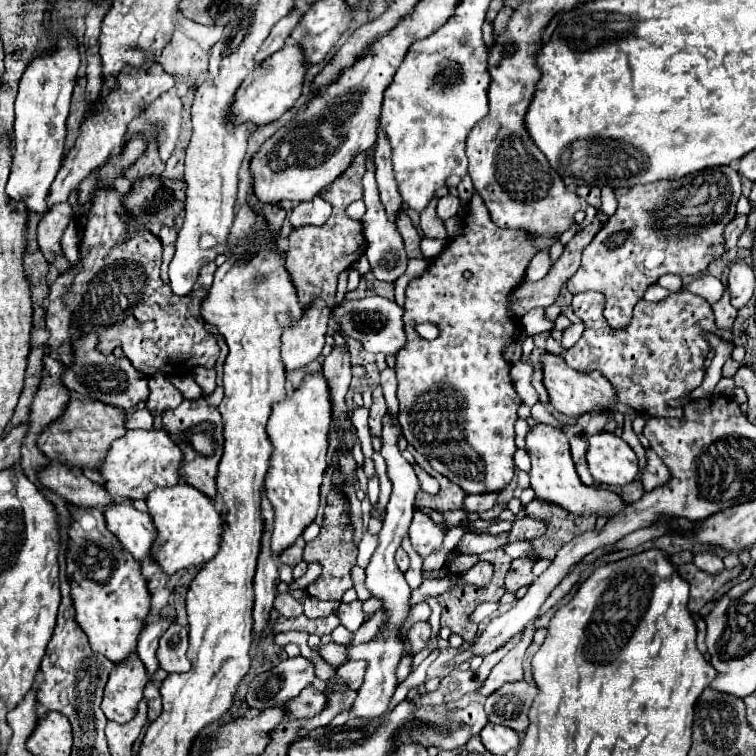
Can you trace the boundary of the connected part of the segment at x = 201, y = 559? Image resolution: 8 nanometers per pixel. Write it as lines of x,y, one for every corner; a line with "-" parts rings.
178,482
172,488
154,490
146,498
146,506
156,528
156,542
150,556
160,564
164,574
172,576
190,566
204,564
216,556
222,532
222,516
216,504
200,490

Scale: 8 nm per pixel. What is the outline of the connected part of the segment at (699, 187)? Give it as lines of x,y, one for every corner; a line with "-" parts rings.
708,168
702,172
694,172
684,176
682,180
662,180
652,184
636,184
632,188
616,188
614,190
618,208
616,214
608,218
602,230
594,236
594,240
584,248
582,264
578,272
570,278
570,292
586,292
596,290
606,296
606,320
612,328
624,328
632,318
632,308
638,300
642,300
644,292
658,282
664,274
678,276
696,276
708,268
712,260
724,254
722,230
718,234
718,226
724,228
736,216
736,202
740,198
740,174
726,168

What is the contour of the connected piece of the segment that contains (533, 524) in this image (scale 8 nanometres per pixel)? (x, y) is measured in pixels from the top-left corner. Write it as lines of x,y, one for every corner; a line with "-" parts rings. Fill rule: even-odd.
522,518
516,520
514,526
510,528
510,536
528,536
528,540
534,540
534,532
546,532
546,524
542,524
542,520
530,520
530,518

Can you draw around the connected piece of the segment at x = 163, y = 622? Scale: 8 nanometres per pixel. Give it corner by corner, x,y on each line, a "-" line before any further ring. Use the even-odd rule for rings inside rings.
160,618
158,622
150,622
142,628
138,636
138,656
144,662
148,674
154,674
158,670
158,662
154,662
154,652
158,650
158,640
166,632
166,628
172,624
170,618

